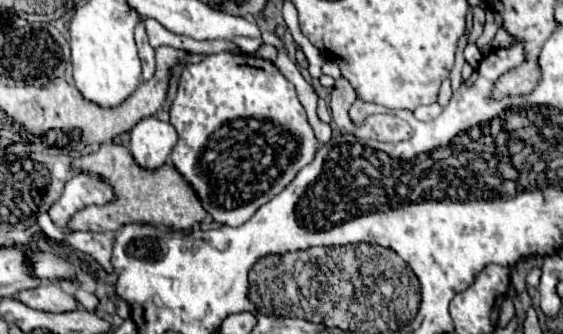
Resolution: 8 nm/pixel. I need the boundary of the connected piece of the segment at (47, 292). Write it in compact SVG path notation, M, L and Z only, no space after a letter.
M54 282L40 284L32 290L22 290L18 294L18 298L26 306L30 306L34 310L44 310L44 312L72 312L78 308L76 298L62 292L60 286Z

